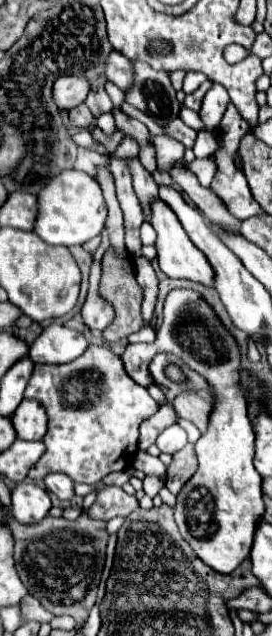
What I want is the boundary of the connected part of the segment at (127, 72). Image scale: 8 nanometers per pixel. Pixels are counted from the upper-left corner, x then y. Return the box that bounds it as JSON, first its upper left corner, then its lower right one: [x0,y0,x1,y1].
[105,51,131,91]

